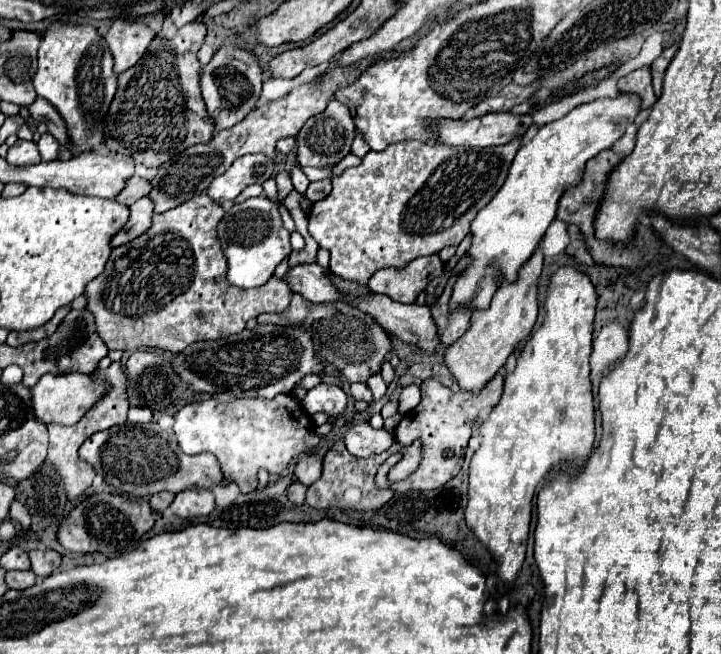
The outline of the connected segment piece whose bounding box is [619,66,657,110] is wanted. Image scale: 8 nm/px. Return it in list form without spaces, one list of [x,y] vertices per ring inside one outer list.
[[[637,68],[631,74],[627,74],[625,78],[619,80],[619,90],[621,94],[637,94],[641,98],[641,110],[647,110],[655,104],[655,94],[653,94],[653,86],[651,86],[651,70],[645,68]]]

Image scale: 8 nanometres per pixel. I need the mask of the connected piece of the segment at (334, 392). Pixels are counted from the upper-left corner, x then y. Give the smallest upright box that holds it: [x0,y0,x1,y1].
[301,384,347,416]

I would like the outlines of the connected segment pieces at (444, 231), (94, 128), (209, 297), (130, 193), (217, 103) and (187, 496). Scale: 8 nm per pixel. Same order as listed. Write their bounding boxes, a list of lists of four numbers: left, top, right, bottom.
[[309,138,521,286],[33,24,117,156],[85,194,291,352],[117,176,151,206],[201,44,261,130],[169,488,215,518]]

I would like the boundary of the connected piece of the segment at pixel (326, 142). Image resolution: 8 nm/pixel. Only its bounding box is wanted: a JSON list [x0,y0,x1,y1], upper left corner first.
[297,100,355,168]

